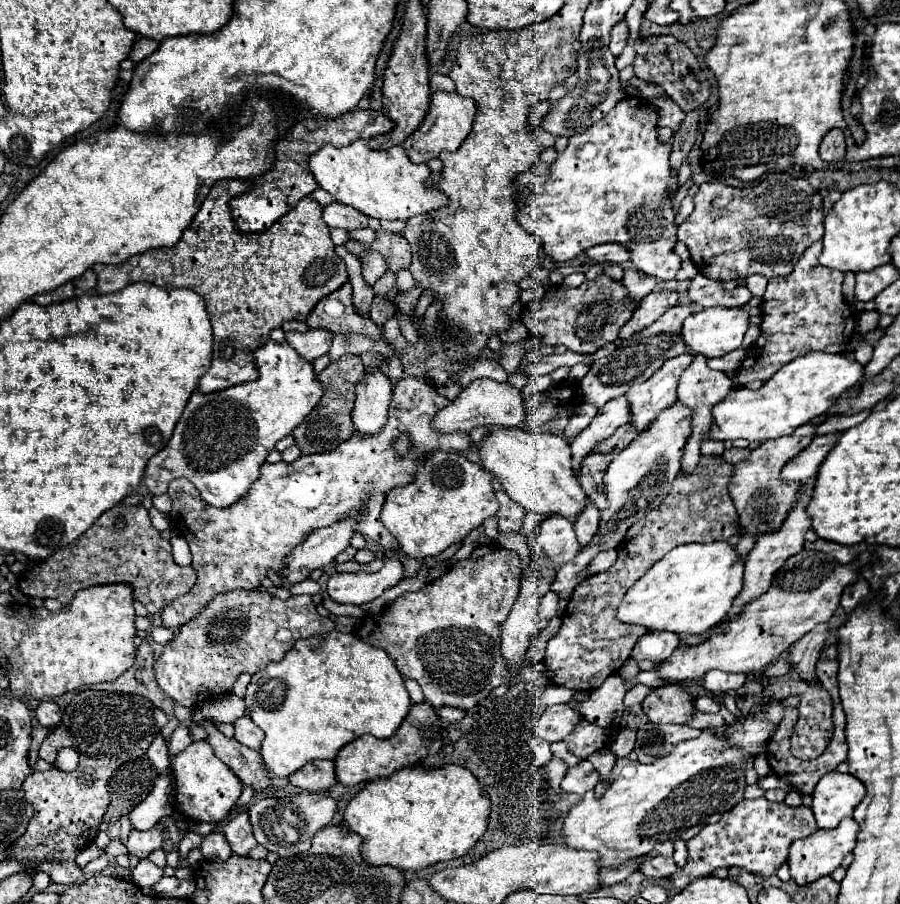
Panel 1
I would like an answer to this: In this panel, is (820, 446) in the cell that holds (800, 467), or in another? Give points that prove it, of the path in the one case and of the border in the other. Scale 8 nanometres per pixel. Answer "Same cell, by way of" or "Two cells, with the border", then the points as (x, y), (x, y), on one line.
Same cell, by way of (812, 457)

